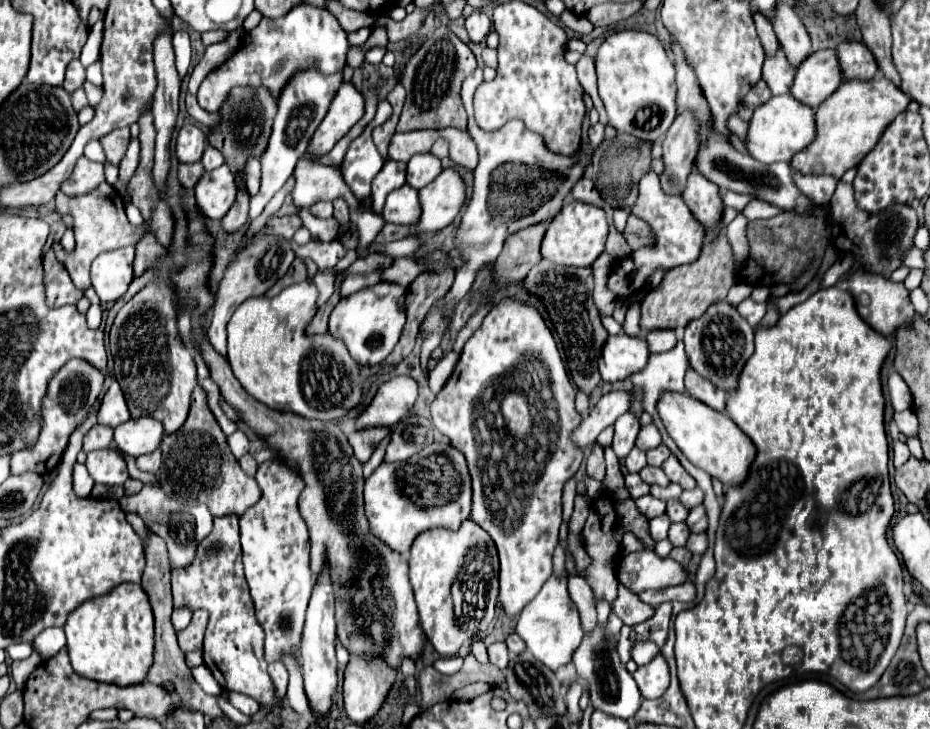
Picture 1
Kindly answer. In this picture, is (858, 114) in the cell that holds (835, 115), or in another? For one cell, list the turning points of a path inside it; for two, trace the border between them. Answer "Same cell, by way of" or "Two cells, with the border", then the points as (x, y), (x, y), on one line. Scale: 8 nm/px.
Same cell, by way of (838, 112)

